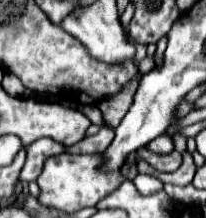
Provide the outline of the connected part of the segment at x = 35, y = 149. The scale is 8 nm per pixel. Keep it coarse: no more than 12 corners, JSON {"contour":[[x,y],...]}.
{"contour":[[53,139],[27,145],[21,181],[31,183],[49,157],[63,153]]}

